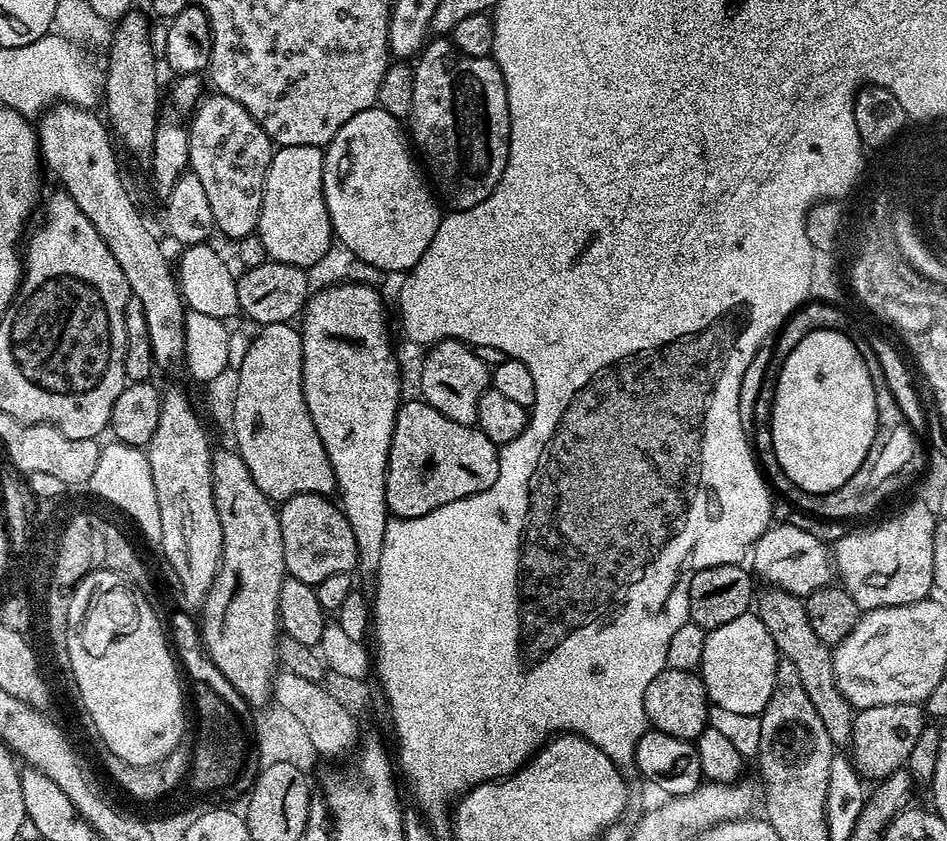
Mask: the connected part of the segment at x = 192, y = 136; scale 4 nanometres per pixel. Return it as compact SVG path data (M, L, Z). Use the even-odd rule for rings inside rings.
M219 94L205 95L191 113L192 124L187 125L190 142L188 167L202 181L206 190L206 199L210 202L210 214L214 214L215 231L221 232L229 242L235 242L253 235L260 227L262 194L266 186L266 174L270 170L274 145L272 139L250 118L246 106L238 106L234 98Z

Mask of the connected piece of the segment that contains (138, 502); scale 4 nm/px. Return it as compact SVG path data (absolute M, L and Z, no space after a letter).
M119 442L105 443L100 449L98 467L88 479L87 487L108 504L121 508L146 539L159 542L162 538L162 518L158 518L158 498L154 494L154 478L150 478L150 462L141 449Z

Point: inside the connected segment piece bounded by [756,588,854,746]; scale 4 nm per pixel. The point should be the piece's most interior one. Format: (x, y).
(784, 615)

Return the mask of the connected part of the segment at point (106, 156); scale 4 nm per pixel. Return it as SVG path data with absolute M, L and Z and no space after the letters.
M63 102L44 109L38 120L40 154L46 168L48 164L49 170L60 179L59 187L74 198L74 202L78 202L78 210L90 218L94 230L98 230L98 238L106 242L110 254L114 254L118 266L122 266L130 295L142 302L154 362L157 369L163 370L171 364L179 365L184 359L186 305L177 284L173 261L168 261L159 238L148 229L139 206L132 201L124 185L124 176L116 161L118 148L113 133L96 114L77 104Z

